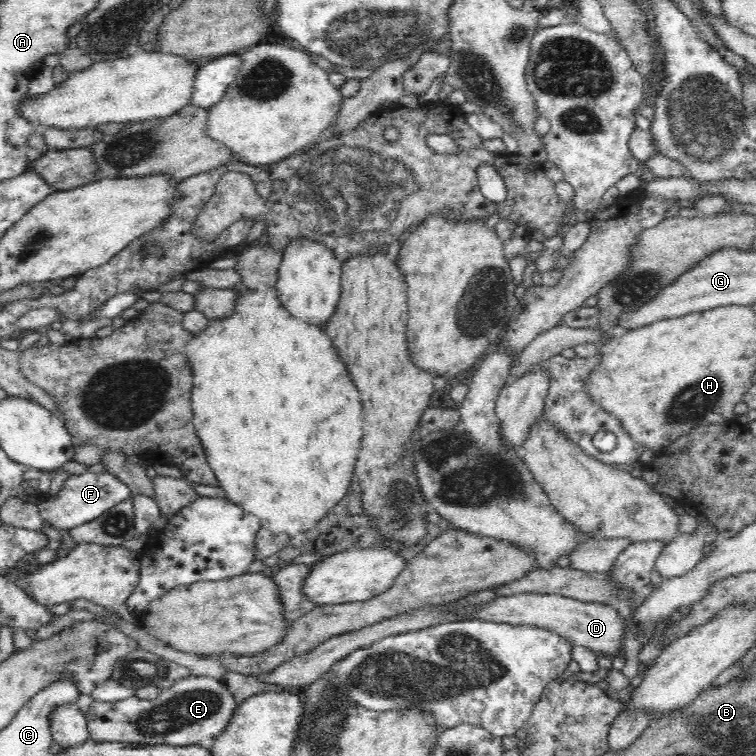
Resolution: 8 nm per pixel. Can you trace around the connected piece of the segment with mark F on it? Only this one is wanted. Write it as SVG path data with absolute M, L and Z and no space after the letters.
M87 470L80 475L69 475L55 497L50 496L50 500L38 502L37 505L43 522L49 522L58 530L70 530L97 519L103 512L109 511L115 504L130 496L132 494L129 486L112 473L106 471L94 473Z

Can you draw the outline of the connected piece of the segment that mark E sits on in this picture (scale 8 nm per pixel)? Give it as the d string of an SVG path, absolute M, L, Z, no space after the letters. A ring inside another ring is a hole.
M188 675L177 680L174 686L163 689L160 697L154 700L132 696L117 702L94 701L85 715L90 739L98 743L166 743L181 747L209 743L220 736L239 704L224 680Z

